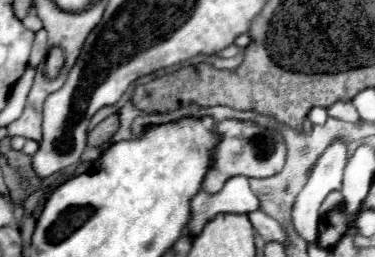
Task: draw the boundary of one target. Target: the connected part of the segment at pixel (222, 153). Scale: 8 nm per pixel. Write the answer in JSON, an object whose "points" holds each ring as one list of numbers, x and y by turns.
{"points":[[223,120,215,126,215,132,219,136,219,142,215,146,215,152,211,156,211,166,203,178,203,192,217,194,225,180,233,176,247,176,247,178,267,178,285,166,285,142,283,136,277,132,271,132,271,136,265,136,265,132,253,124,253,122,239,122,239,120]]}

